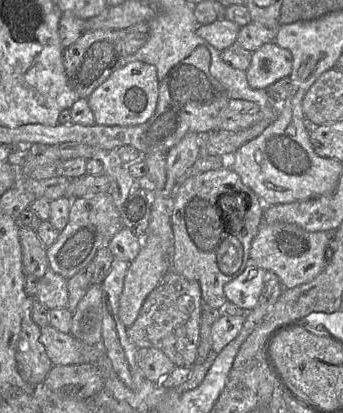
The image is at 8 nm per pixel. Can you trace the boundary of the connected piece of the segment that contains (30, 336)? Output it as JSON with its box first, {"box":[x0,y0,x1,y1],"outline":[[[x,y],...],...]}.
{"box":[16,309,54,387],"outline":[[[30,309],[22,319],[16,362],[23,380],[33,387],[43,383],[54,366],[41,342],[41,329],[30,316]]]}

